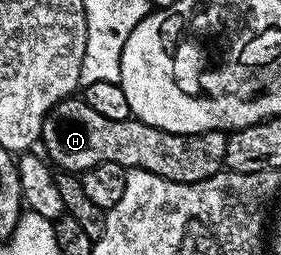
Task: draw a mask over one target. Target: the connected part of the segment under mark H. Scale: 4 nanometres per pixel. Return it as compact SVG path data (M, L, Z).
M69 98L59 100L48 111L40 131L40 140L47 159L65 172L79 174L90 166L98 166L98 162L118 162L118 166L129 170L141 168L170 182L193 184L217 176L222 171L228 136L223 132L175 136L172 132L144 124L135 118L106 118L98 114L98 110L90 110L83 98Z

